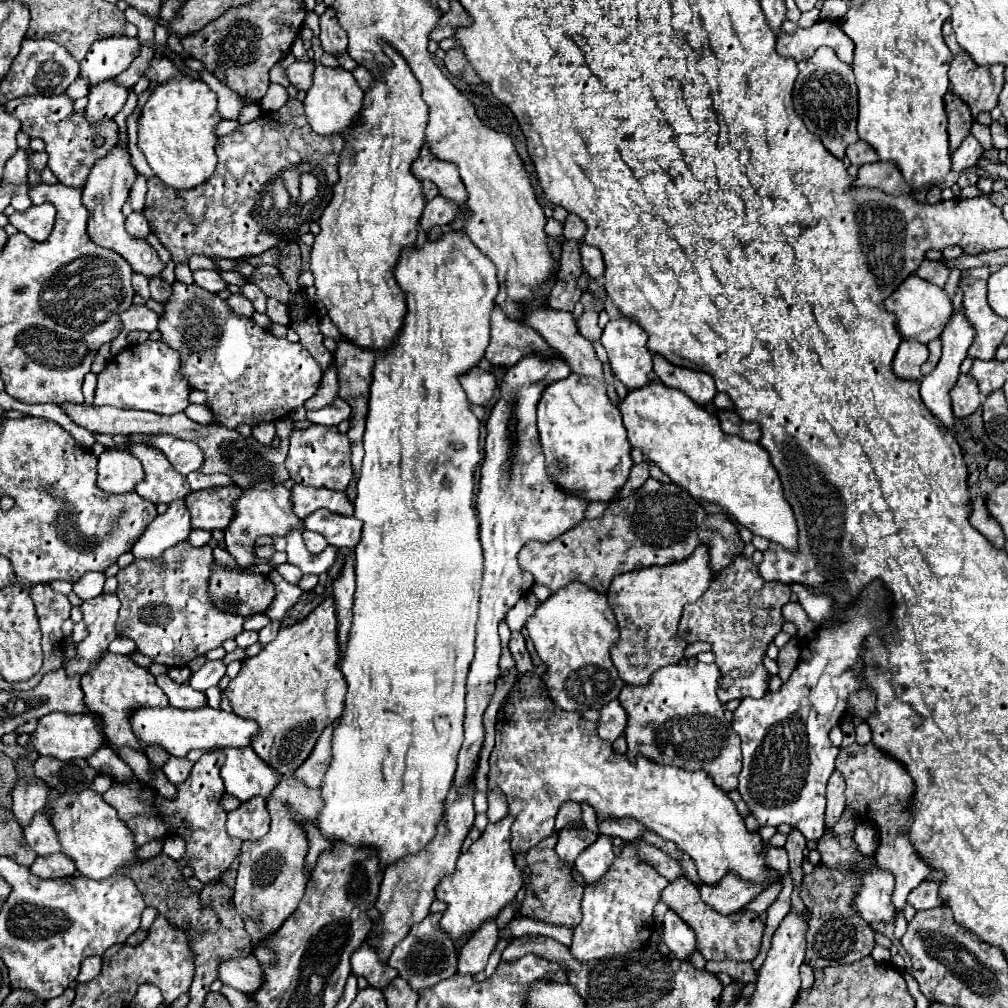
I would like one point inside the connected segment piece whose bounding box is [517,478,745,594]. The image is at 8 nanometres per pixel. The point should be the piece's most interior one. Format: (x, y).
(660, 524)

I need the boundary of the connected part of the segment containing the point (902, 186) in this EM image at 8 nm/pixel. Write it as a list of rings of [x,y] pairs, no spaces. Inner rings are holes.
[[[873,162],[861,166],[853,188],[877,188],[891,196],[911,194],[909,184],[905,184],[901,172],[893,162]]]

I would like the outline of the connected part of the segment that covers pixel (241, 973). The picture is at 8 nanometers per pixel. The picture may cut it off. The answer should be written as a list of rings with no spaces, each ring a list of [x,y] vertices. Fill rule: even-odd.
[[[249,954],[247,958],[229,960],[229,962],[221,964],[219,980],[223,984],[251,996],[263,984],[263,970],[261,970],[261,964],[257,964],[257,958],[253,954]]]

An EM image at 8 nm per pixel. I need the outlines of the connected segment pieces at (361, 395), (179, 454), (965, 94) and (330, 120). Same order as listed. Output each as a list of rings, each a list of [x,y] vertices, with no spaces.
[[[341,340],[335,350],[335,362],[339,370],[339,396],[351,406],[347,438],[355,444],[363,440],[375,354]]]
[[[137,432],[137,434],[131,434],[129,440],[131,444],[145,444],[149,448],[161,450],[169,458],[173,468],[183,476],[187,476],[189,472],[195,472],[203,460],[203,452],[197,448],[197,444],[173,438],[169,434],[139,434]]]
[[[947,20],[943,24],[943,38],[955,54],[955,58],[951,62],[951,68],[949,68],[949,82],[951,82],[953,94],[957,94],[971,108],[973,118],[977,118],[981,112],[991,112],[997,106],[997,98],[999,98],[999,92],[1003,88],[1003,66],[1001,64],[993,64],[993,66],[975,64],[971,60],[971,56],[965,50],[959,48],[959,44],[955,42],[955,37],[953,30],[951,30],[951,24]]]
[[[319,64],[315,66],[313,84],[307,90],[307,98],[303,104],[307,122],[317,134],[345,134],[357,124],[357,118],[363,108],[363,90],[359,88],[351,72],[343,68],[325,68],[323,64]]]

